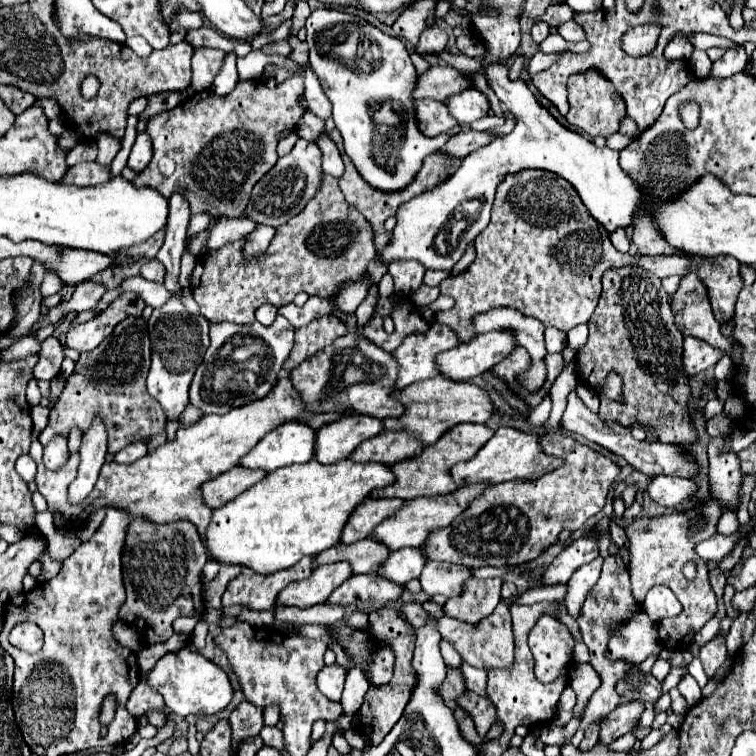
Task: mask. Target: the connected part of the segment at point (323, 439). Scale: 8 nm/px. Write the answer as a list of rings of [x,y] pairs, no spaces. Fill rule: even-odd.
[[[350,415],[342,417],[342,421],[332,421],[324,425],[316,433],[316,459],[320,463],[334,463],[338,459],[346,459],[354,453],[354,449],[374,435],[380,429],[378,417],[364,417],[364,415]]]

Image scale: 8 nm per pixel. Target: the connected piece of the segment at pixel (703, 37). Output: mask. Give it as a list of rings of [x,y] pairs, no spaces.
[[[694,33],[692,37],[686,37],[696,49],[702,49],[702,51],[708,51],[710,47],[724,47],[724,49],[734,49],[734,47],[740,47],[738,43],[730,41],[730,39],[724,39],[724,37],[716,37],[716,35],[708,35],[708,33]]]

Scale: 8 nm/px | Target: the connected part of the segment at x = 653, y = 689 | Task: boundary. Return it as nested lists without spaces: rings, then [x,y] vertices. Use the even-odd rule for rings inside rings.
[[[636,667],[620,681],[620,685],[616,685],[616,689],[624,701],[640,699],[654,703],[662,695],[662,683],[654,675],[642,673]]]

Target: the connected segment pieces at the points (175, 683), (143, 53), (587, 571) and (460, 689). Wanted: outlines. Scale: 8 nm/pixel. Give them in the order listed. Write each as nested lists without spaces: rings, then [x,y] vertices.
[[[188,647],[180,649],[180,653],[166,653],[164,657],[160,657],[150,671],[140,675],[140,681],[146,683],[150,689],[158,691],[164,697],[166,707],[180,717],[198,711],[206,711],[208,715],[218,713],[232,699],[232,687],[226,673],[200,653],[190,651]]]
[[[130,37],[130,39],[126,39],[126,45],[128,45],[138,57],[148,57],[148,55],[154,51],[142,37]]]
[[[596,557],[594,561],[590,561],[588,565],[582,565],[572,579],[568,581],[568,595],[566,595],[566,607],[570,611],[570,615],[576,615],[584,603],[586,593],[594,587],[594,583],[598,581],[600,575],[600,567],[602,567],[602,557]]]
[[[448,667],[448,675],[442,683],[442,697],[446,701],[456,701],[460,695],[464,695],[468,691],[466,687],[466,679],[464,679],[464,673],[460,669],[452,669]]]

